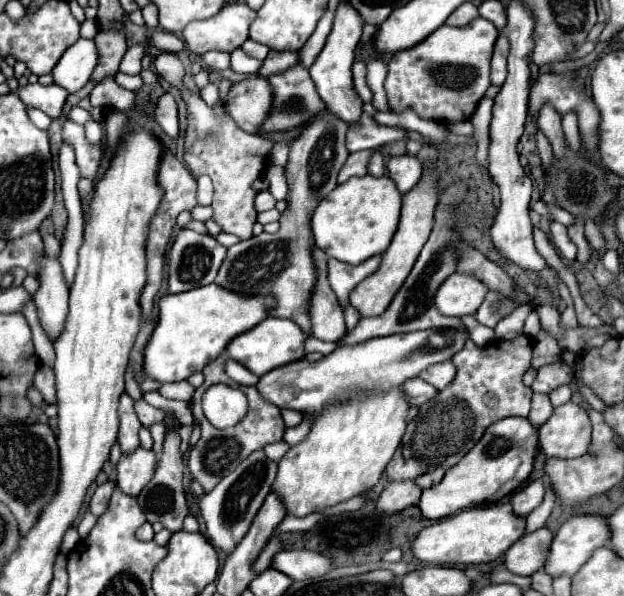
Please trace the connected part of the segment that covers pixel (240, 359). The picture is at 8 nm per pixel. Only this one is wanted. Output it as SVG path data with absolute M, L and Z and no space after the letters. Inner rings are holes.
M267 317L263 319L259 325L255 325L255 329L249 329L247 333L241 333L239 337L233 337L225 349L225 355L241 365L245 365L251 373L255 373L257 377L261 377L263 373L287 365L291 361L303 359L303 341L307 339L307 335L303 335L303 331L299 329L299 325L295 325L289 319L275 319L275 317Z

